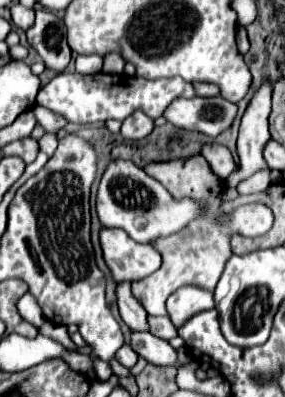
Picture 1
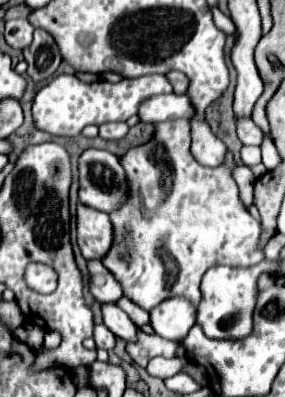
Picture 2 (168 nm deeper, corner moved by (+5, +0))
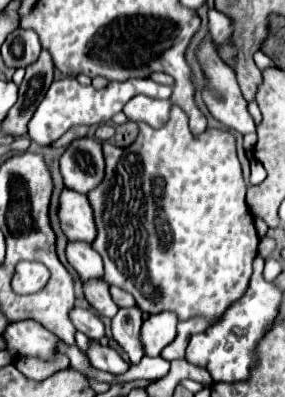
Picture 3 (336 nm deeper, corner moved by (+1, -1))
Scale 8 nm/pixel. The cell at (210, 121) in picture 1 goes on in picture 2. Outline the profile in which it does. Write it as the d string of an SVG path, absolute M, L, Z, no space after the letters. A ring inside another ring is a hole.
M176 93L152 95L140 103L138 117L144 123L158 123L158 121L180 119L180 117L190 119L192 109L186 95L176 95Z

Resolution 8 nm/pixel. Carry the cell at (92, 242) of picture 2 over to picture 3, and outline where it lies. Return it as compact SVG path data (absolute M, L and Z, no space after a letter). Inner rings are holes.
M64 190L60 194L60 224L70 242L94 242L96 224L90 200L74 190Z

